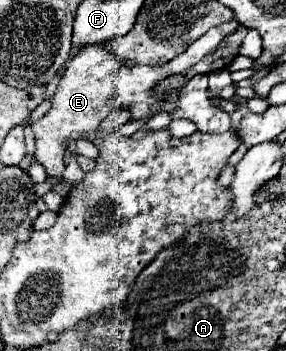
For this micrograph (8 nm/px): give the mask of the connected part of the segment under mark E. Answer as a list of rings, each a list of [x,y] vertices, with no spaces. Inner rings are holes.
[[[229,20],[221,26],[211,28],[205,36],[197,38],[193,44],[189,44],[189,48],[179,54],[177,58],[173,58],[171,62],[165,62],[163,66],[145,66],[145,64],[137,64],[137,62],[121,62],[111,50],[107,50],[105,44],[89,44],[85,48],[81,48],[75,58],[69,62],[65,74],[61,76],[59,84],[57,84],[57,92],[51,100],[51,110],[39,118],[37,122],[33,122],[33,134],[35,134],[35,160],[39,164],[43,164],[43,168],[47,170],[47,174],[51,178],[59,178],[65,170],[65,162],[63,162],[63,152],[65,152],[65,140],[71,138],[73,132],[95,132],[101,124],[101,120],[107,118],[109,112],[113,110],[129,110],[131,118],[129,120],[143,120],[153,116],[153,110],[157,108],[155,114],[161,112],[173,112],[179,104],[179,96],[183,88],[175,88],[163,94],[153,94],[153,86],[173,74],[185,74],[193,64],[197,64],[203,56],[207,56],[209,52],[217,50],[217,46],[221,44],[221,40],[229,34],[233,34],[239,28],[237,20]]]

